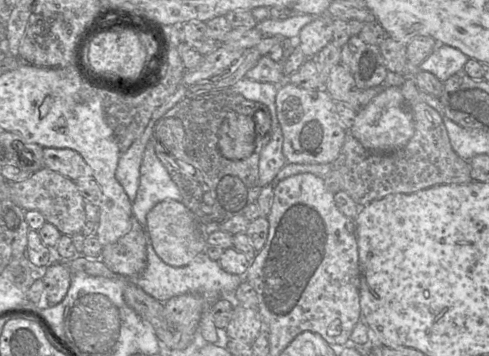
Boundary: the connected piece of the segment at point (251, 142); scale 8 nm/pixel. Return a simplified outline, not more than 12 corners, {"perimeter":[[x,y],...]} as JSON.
{"perimeter":[[229,112],[218,148],[231,160],[255,150],[251,116]]}

